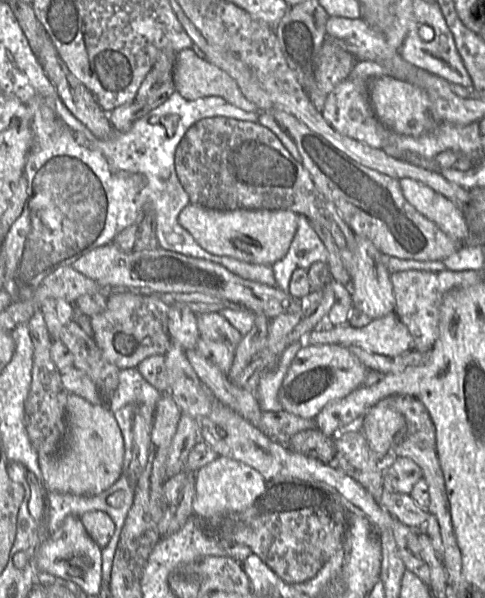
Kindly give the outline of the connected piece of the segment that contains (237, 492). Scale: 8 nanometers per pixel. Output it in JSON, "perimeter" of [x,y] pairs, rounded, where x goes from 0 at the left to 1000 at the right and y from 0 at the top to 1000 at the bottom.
{"perimeter":[[[452,763],[404,789],[398,858],[410,866],[431,868],[470,856],[501,855],[540,826],[546,809],[548,803],[518,779]]]}

